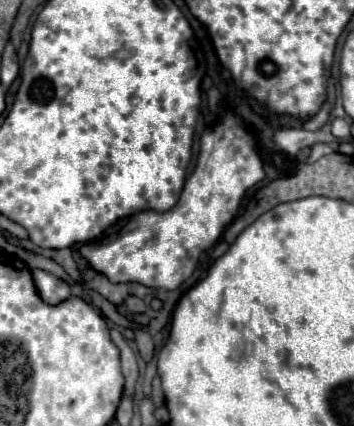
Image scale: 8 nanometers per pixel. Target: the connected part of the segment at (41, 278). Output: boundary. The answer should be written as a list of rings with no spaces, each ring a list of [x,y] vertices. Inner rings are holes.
[[[33,269],[33,281],[35,281],[35,287],[37,287],[41,299],[49,305],[57,305],[57,303],[65,301],[67,297],[71,297],[69,283],[65,283],[63,279],[59,279],[43,269]]]

